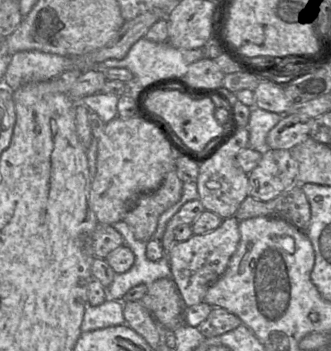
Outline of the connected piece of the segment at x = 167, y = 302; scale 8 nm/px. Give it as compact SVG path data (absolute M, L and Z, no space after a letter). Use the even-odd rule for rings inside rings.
M160 278L147 286L148 290L140 302L157 323L168 331L182 325L184 303L173 278Z

